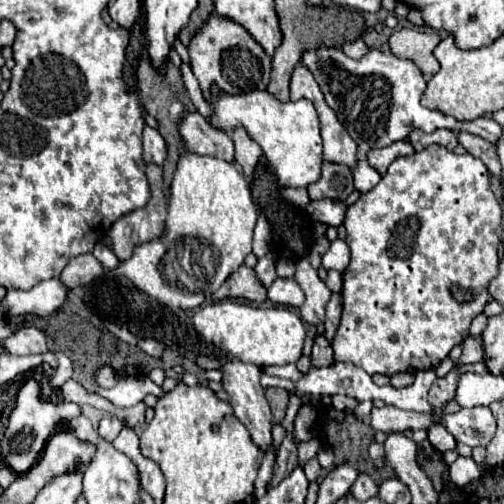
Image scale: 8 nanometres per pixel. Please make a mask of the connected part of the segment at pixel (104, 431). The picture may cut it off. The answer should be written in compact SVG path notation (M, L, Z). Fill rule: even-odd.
M106 417L100 421L98 425L98 433L108 439L108 441L114 441L114 437L122 431L122 423L116 419L116 417Z

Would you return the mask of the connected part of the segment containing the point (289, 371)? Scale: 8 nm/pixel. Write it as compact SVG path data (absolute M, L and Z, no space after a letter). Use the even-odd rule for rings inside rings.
M287 364L284 367L266 367L266 369L262 369L266 375L270 373L270 375L276 375L276 377L290 377L290 379L298 379L298 377L303 377L304 374L298 373L298 369L296 364Z

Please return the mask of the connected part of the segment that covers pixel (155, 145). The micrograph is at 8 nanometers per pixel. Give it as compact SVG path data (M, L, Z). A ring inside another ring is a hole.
M144 125L142 143L144 143L144 161L164 165L164 161L166 161L166 143L154 127Z

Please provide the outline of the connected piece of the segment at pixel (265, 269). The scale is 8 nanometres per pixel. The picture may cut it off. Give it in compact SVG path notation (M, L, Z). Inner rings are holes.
M268 253L266 257L262 257L262 259L256 263L254 271L256 271L258 281L260 281L264 287L270 287L270 285L274 283L274 279L276 279L276 265L274 265L274 259L272 259L272 253Z

